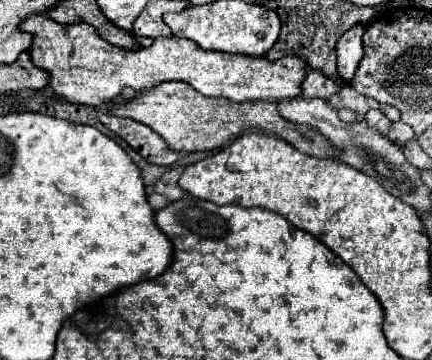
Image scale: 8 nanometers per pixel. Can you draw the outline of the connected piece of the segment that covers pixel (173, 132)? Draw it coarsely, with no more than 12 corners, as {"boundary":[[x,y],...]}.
{"boundary":[[167,81],[111,109],[173,151],[211,151],[263,131],[301,153],[339,157],[273,101],[231,103]]}

